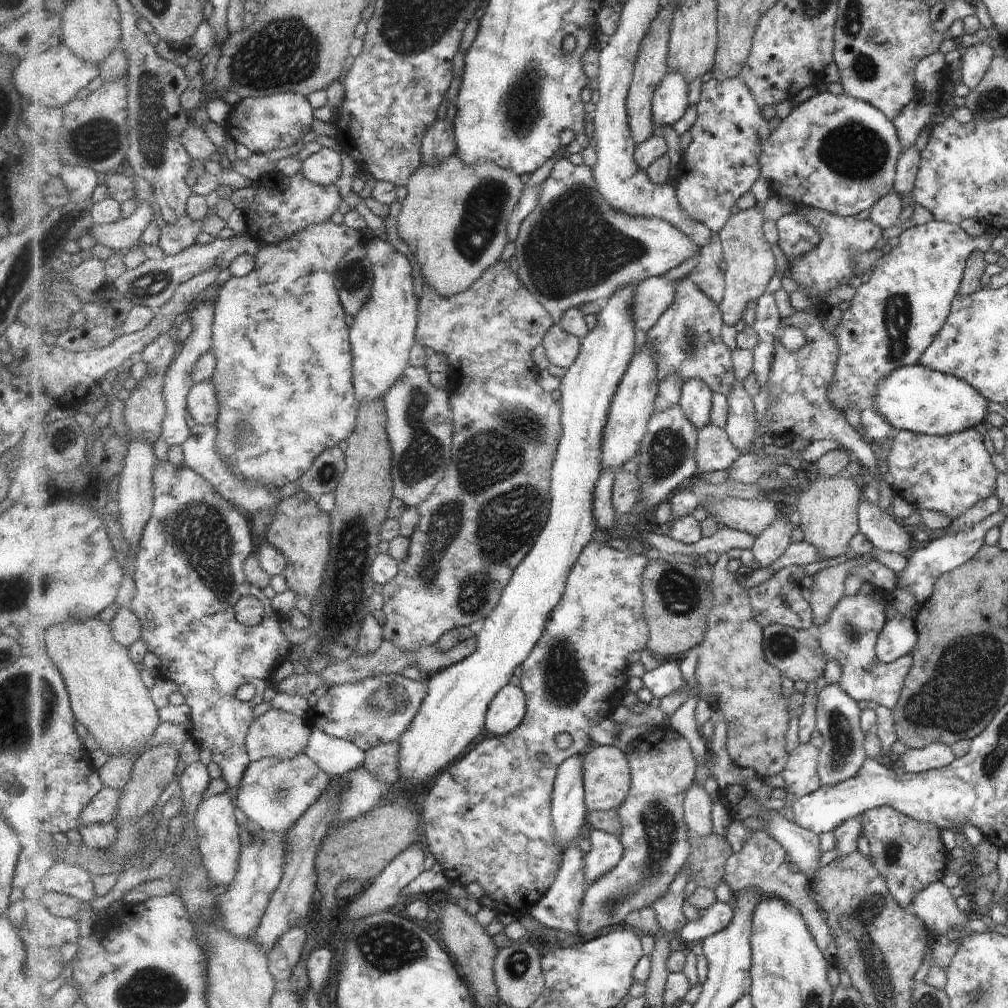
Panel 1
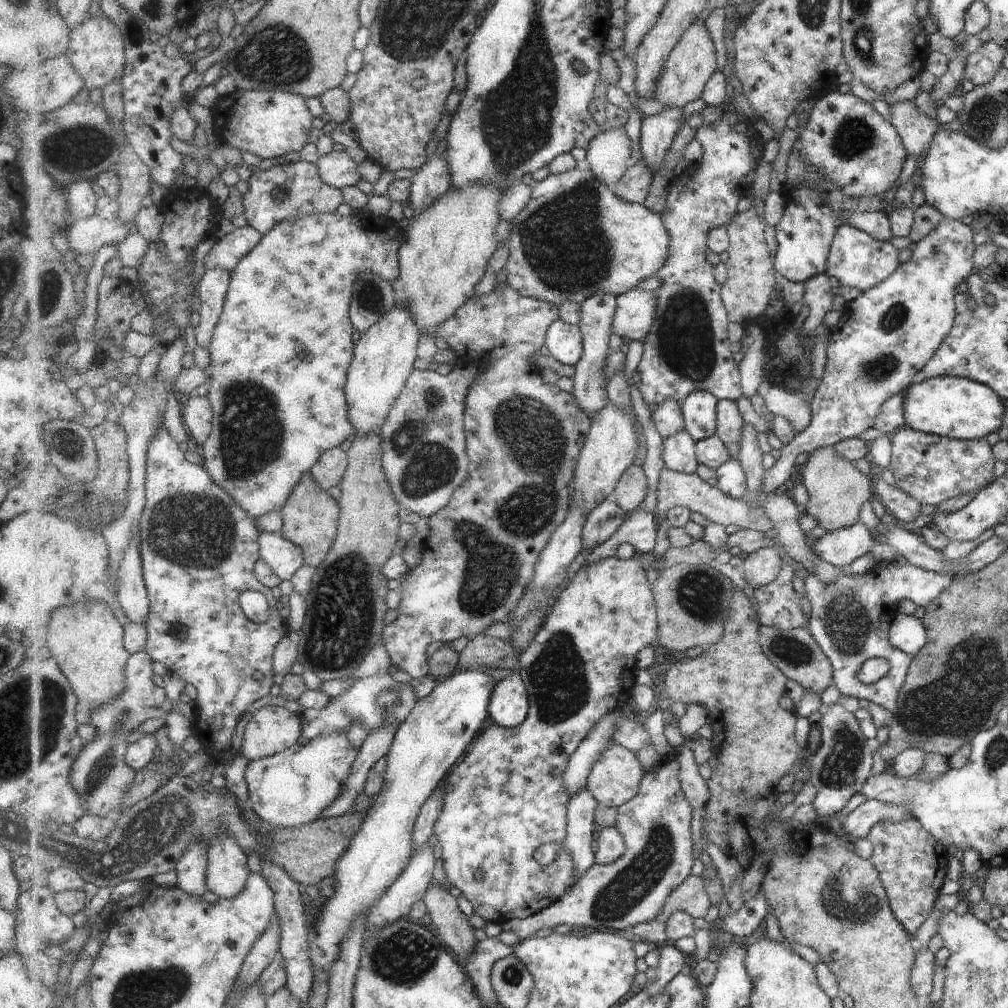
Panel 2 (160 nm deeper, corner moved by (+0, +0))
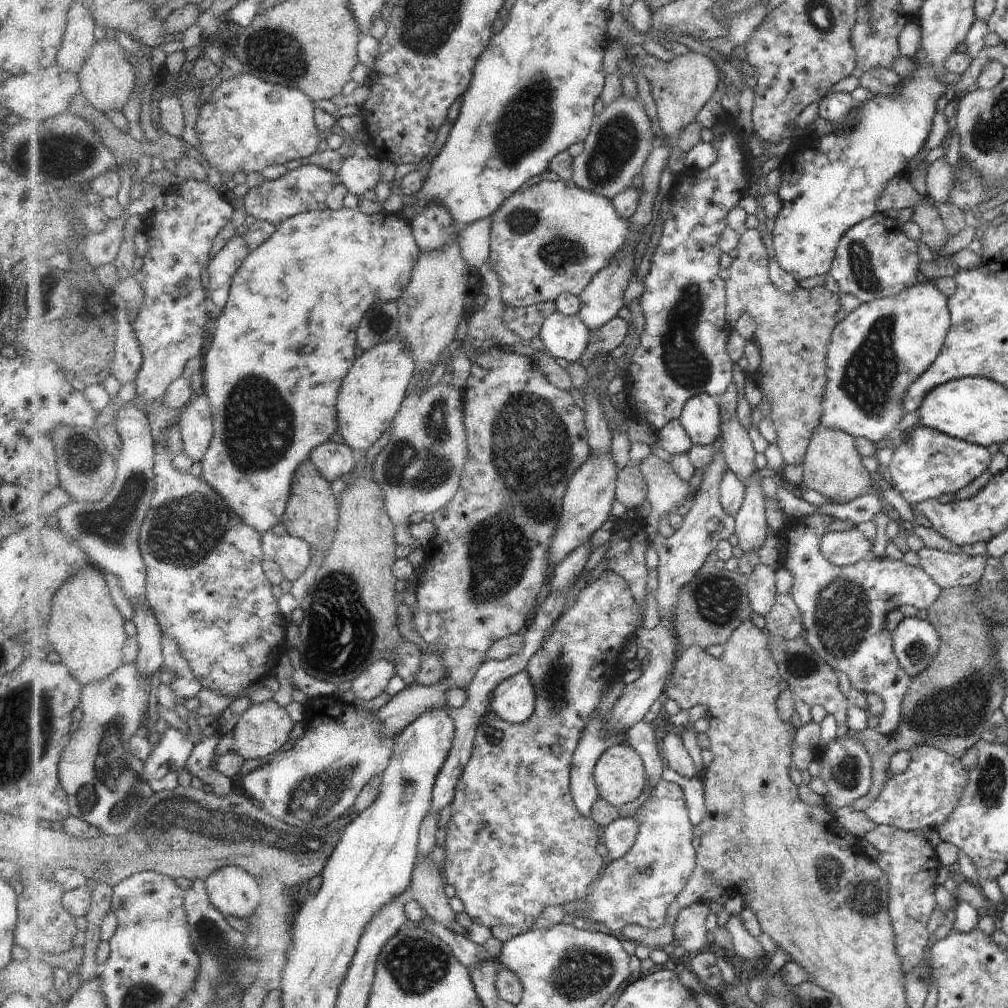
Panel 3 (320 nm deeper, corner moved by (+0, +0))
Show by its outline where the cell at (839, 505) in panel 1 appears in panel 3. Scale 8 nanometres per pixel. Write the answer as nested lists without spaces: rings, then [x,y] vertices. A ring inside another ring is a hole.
[[[819,425],[810,442],[803,468],[802,487],[818,491],[833,502],[843,504],[867,493],[869,476],[859,462],[854,437],[845,431]]]

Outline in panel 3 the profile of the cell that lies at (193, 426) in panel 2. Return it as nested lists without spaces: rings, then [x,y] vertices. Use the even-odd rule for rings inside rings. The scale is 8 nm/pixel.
[[[206,394],[194,396],[185,407],[185,412],[181,413],[178,422],[183,440],[181,454],[193,462],[201,463],[215,437],[214,416],[209,397]]]

